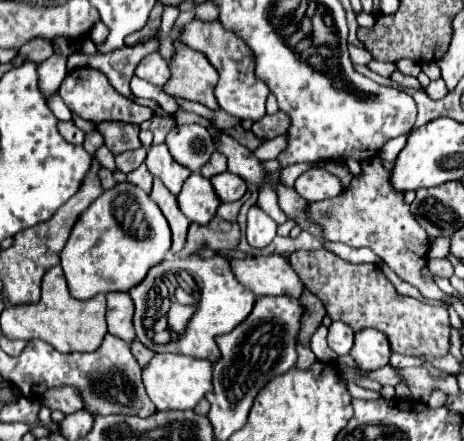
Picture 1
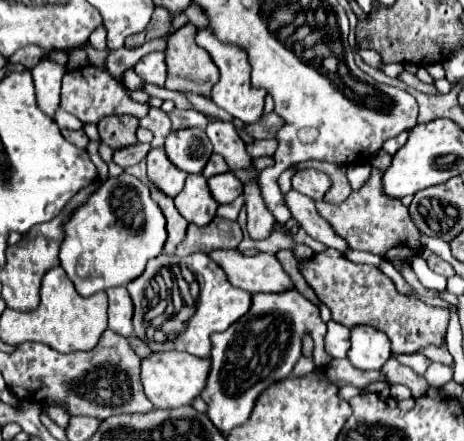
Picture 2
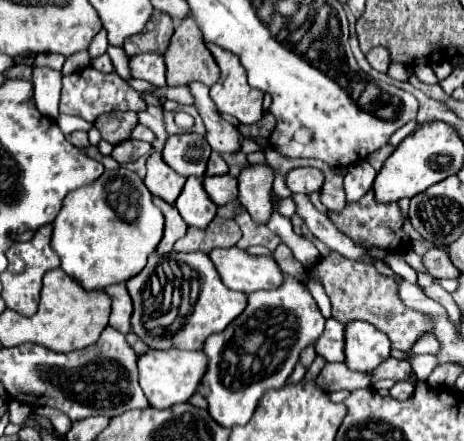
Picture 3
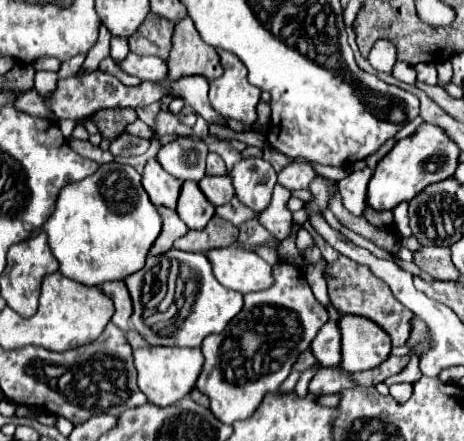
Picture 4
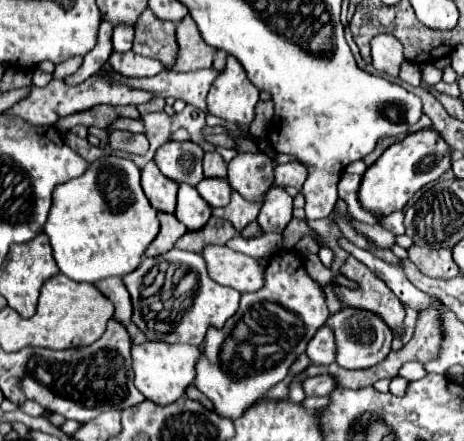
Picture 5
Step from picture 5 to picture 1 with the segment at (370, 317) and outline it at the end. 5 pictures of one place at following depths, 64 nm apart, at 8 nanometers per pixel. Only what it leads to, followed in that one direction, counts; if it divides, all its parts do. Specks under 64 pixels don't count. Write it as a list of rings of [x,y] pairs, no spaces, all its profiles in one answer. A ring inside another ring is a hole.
[[[366,328],[366,330],[356,332],[350,354],[360,364],[360,368],[370,372],[370,370],[378,370],[388,364],[390,344],[380,330]]]

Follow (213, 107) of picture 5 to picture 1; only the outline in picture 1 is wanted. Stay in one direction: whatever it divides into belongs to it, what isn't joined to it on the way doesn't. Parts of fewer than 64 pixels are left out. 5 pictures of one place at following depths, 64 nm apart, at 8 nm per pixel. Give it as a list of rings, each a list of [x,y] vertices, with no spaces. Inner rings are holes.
[[[192,20],[180,30],[178,38],[182,40],[182,44],[202,52],[208,58],[208,62],[218,70],[220,80],[216,84],[216,100],[222,110],[240,120],[244,118],[260,120],[266,114],[266,98],[270,90],[262,80],[256,80],[254,76],[256,60],[252,56],[252,50],[234,32],[228,32],[224,26],[220,26],[220,20],[214,22]]]

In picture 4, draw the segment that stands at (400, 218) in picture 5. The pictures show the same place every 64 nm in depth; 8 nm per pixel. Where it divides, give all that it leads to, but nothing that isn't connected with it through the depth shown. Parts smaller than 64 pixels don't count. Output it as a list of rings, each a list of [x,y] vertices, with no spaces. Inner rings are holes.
[[[402,202],[393,209],[394,229],[401,238],[407,238],[412,235],[409,226],[408,202]]]

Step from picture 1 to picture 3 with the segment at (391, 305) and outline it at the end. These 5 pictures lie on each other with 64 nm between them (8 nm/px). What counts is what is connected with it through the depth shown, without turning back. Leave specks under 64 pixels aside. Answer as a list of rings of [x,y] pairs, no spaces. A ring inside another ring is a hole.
[[[330,252],[310,268],[310,274],[324,286],[324,292],[332,302],[334,320],[342,324],[350,324],[354,320],[370,322],[390,338],[394,350],[410,352],[422,334],[432,334],[432,318],[406,308],[396,292],[396,282],[388,280],[388,276],[380,276],[372,264],[348,260],[338,252]]]

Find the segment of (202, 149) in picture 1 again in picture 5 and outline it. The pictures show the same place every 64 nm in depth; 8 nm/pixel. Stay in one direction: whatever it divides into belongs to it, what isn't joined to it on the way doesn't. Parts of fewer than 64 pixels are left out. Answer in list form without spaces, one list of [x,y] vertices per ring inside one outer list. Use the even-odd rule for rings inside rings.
[[[166,142],[158,148],[154,162],[170,180],[196,186],[204,178],[202,158],[204,150],[194,142]]]

